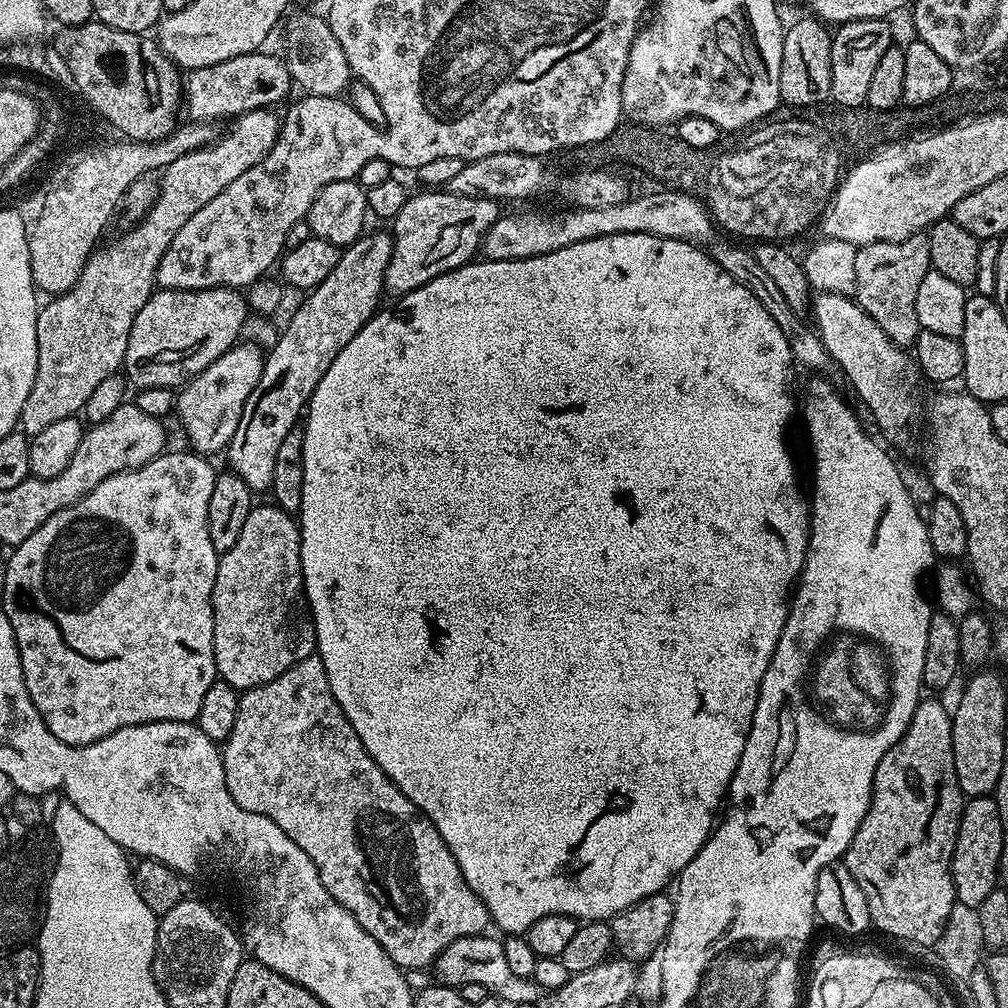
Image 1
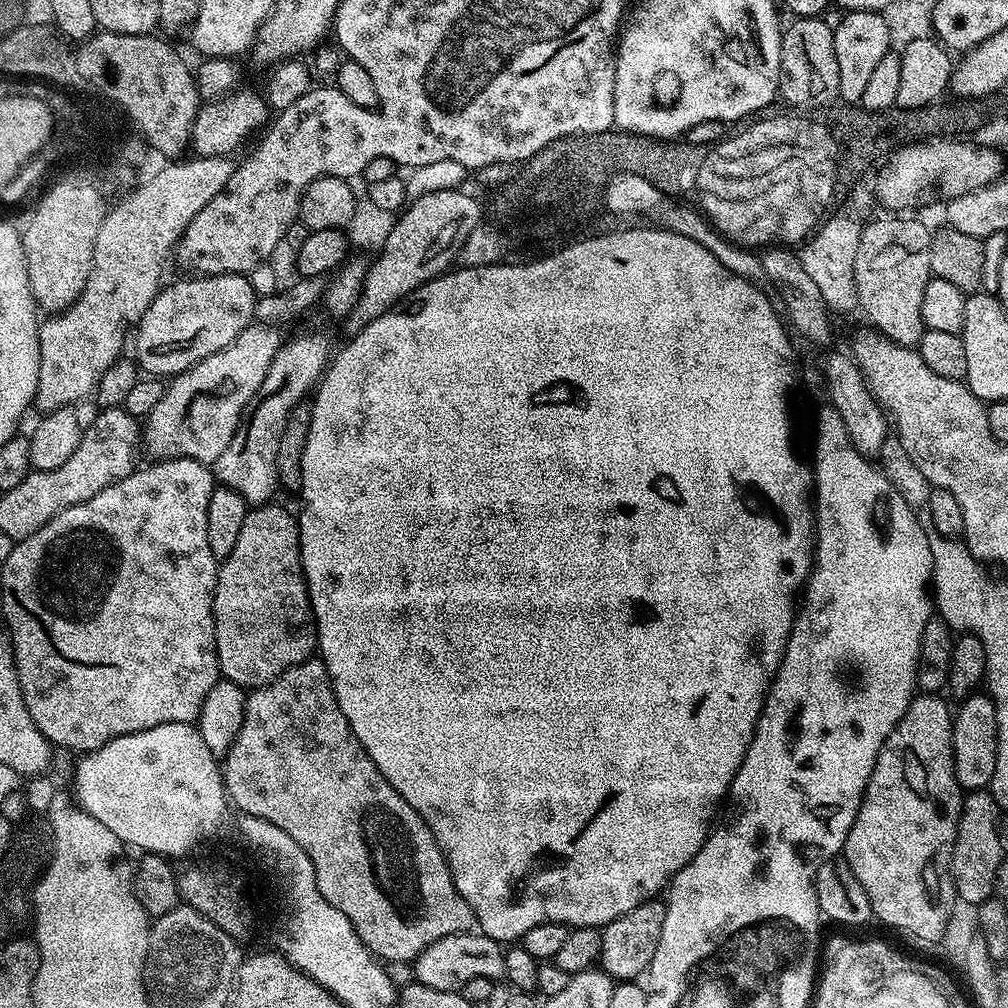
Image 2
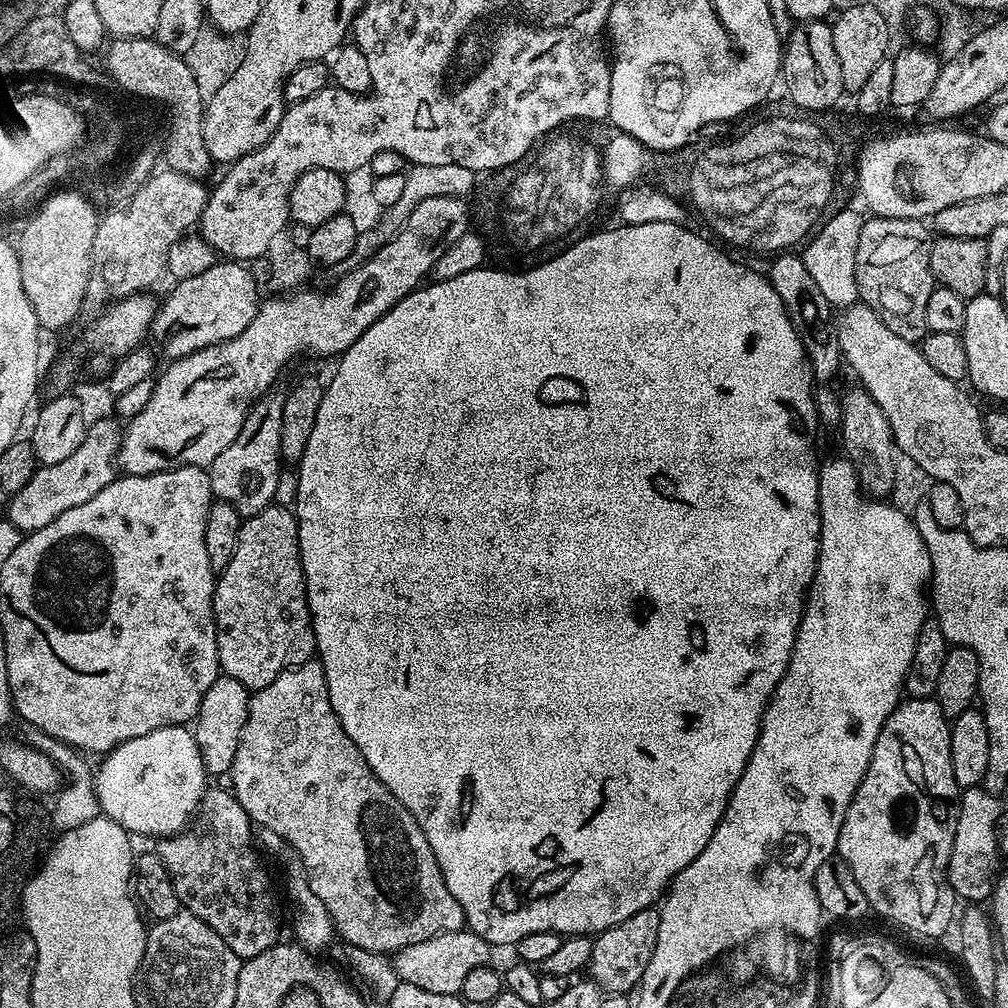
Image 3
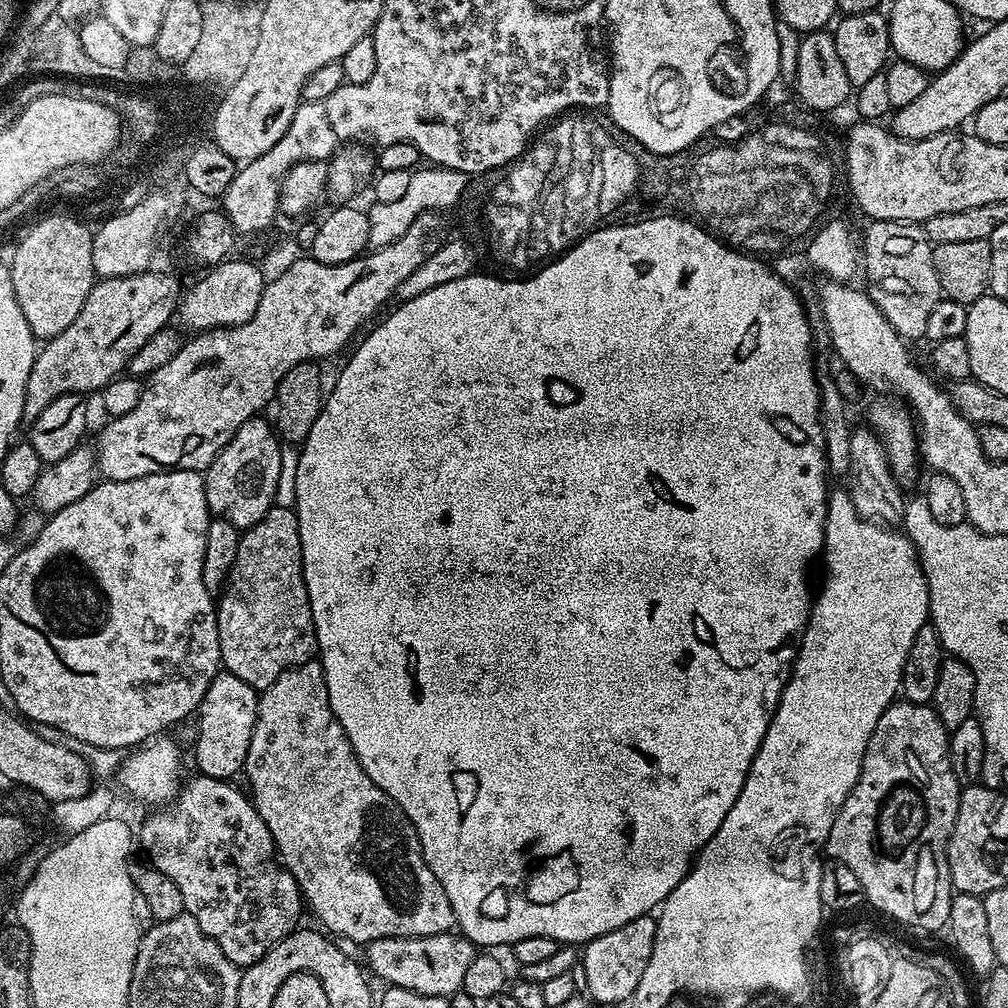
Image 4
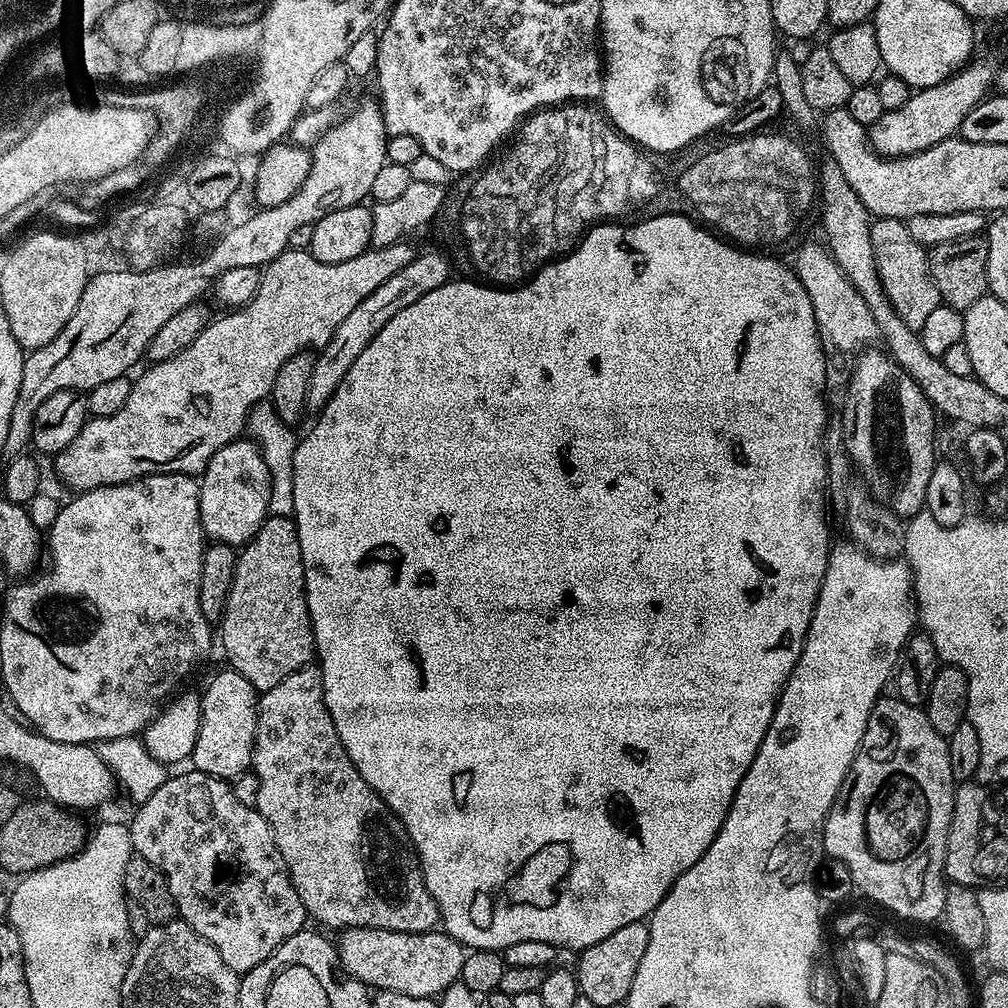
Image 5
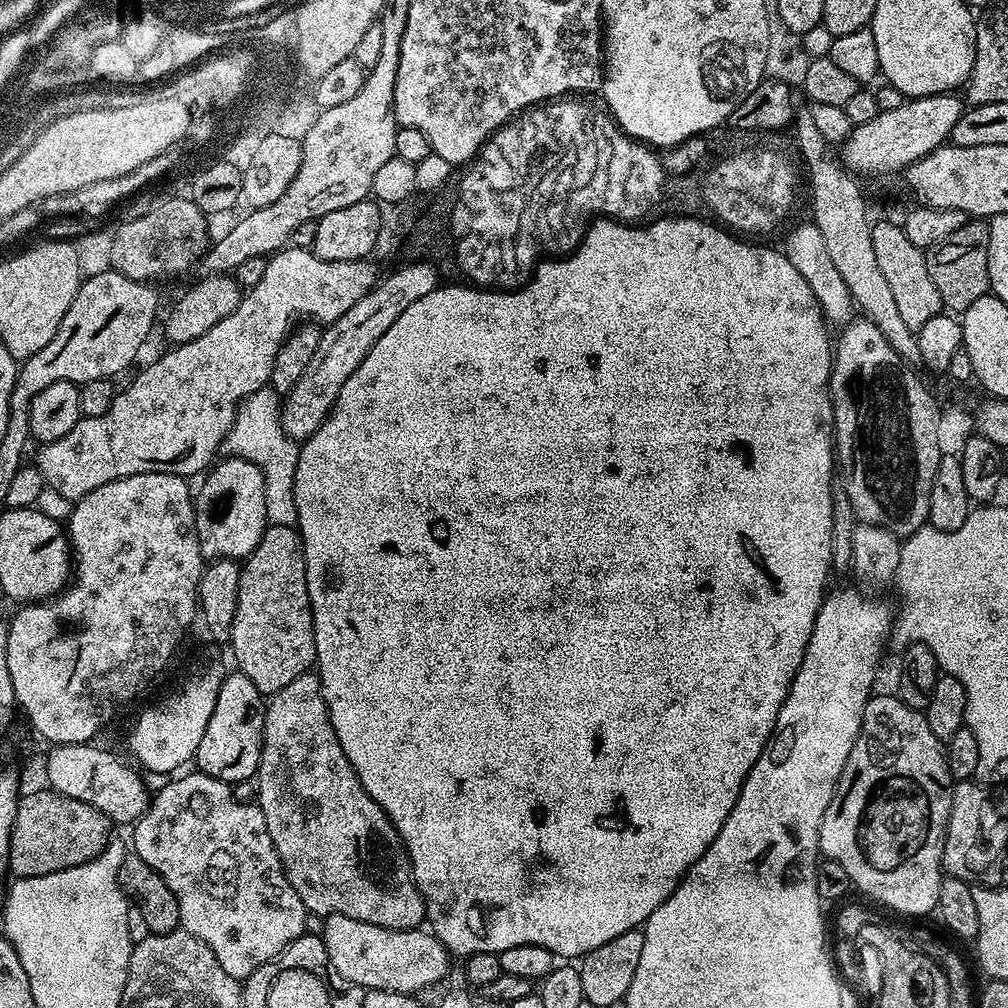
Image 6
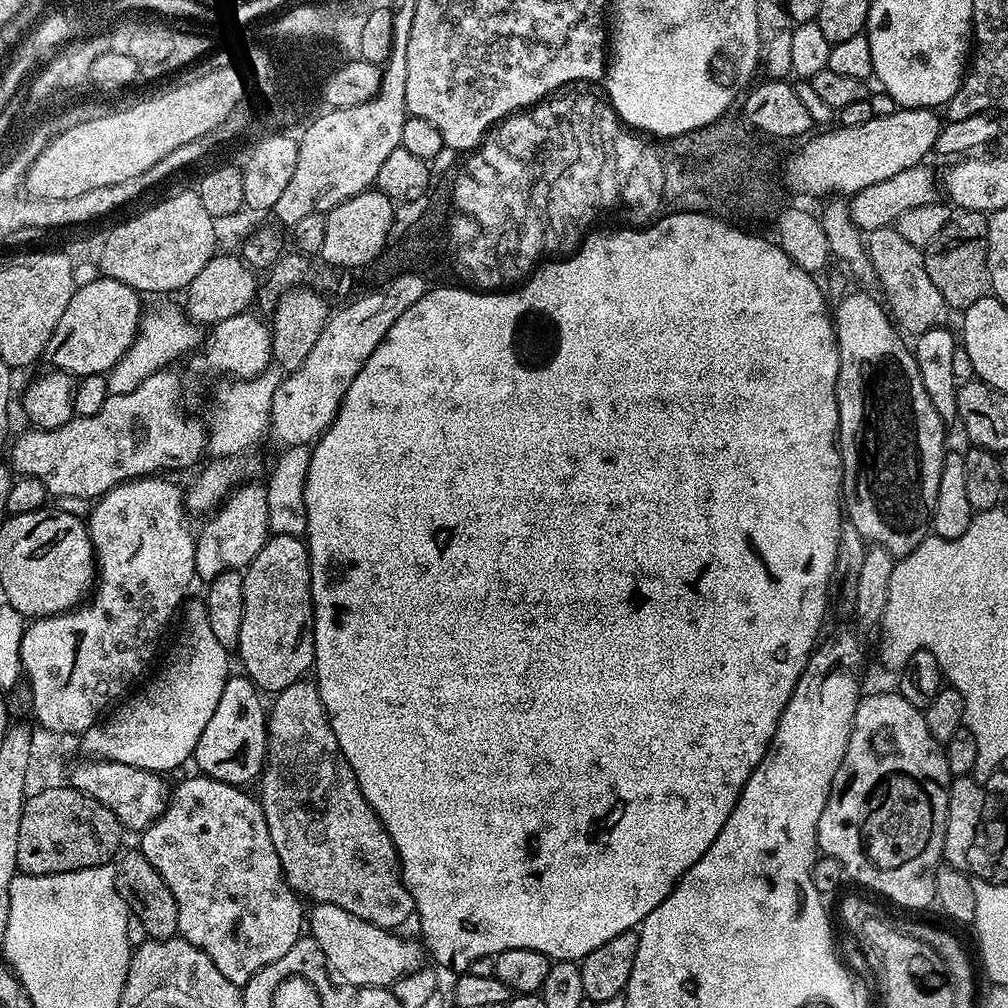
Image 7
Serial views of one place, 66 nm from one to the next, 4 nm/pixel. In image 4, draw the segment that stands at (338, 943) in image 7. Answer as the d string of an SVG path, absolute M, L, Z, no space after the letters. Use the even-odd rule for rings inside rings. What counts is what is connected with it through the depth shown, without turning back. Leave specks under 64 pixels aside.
M455 931L434 934L433 936L415 936L414 938L378 938L370 942L363 949L364 956L368 959L366 968L373 977L385 980L385 985L394 988L414 990L418 994L434 994L435 996L453 997L462 989L462 978L469 968L470 962L478 954L477 945L473 944Z

